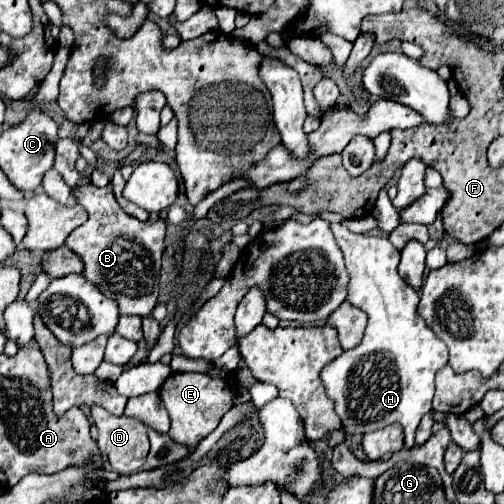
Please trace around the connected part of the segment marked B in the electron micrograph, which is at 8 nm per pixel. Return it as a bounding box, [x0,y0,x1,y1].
[67,183,165,317]

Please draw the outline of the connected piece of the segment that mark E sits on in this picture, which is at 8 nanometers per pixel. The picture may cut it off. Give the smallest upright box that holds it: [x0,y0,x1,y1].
[159,373,233,447]

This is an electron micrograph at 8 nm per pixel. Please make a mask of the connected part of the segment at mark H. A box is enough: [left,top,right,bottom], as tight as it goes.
[321,225,449,447]

